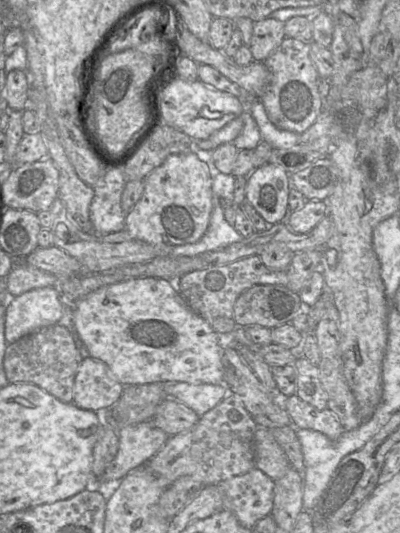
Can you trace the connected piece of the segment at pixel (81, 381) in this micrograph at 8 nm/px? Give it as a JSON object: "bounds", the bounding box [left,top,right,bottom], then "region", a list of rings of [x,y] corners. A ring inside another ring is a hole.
{"bounds":[73,357,124,410],"region":[[[92,357],[83,358],[74,380],[73,403],[83,410],[110,410],[119,400],[124,387],[111,375],[104,362]]]}

